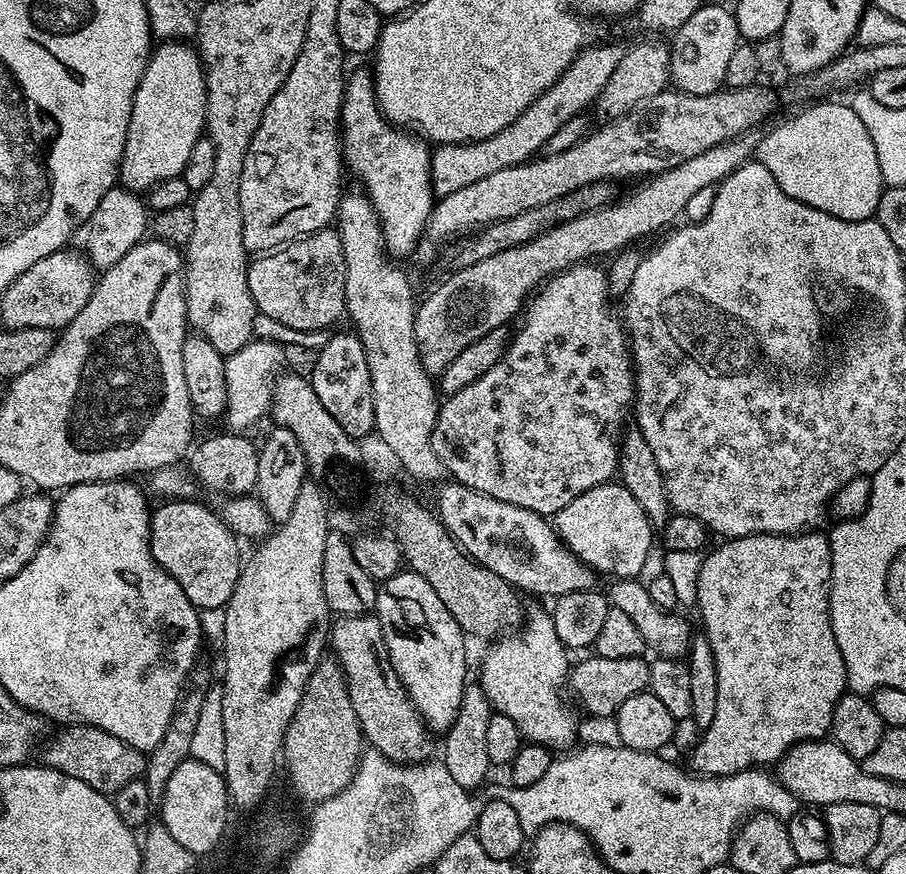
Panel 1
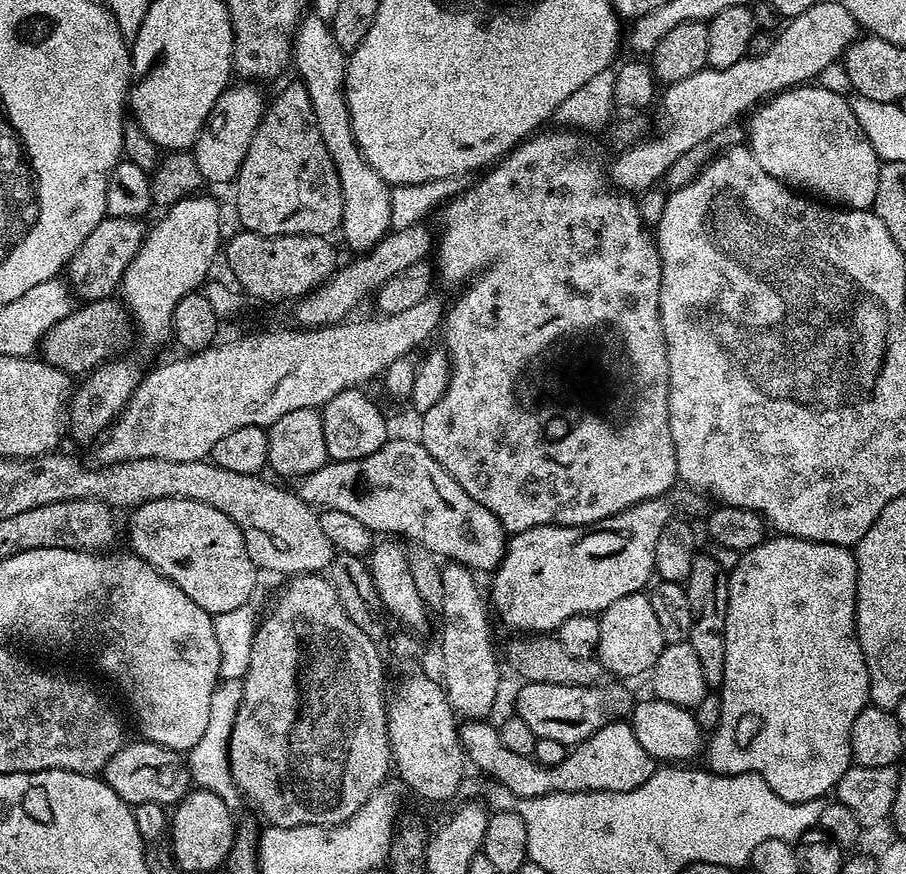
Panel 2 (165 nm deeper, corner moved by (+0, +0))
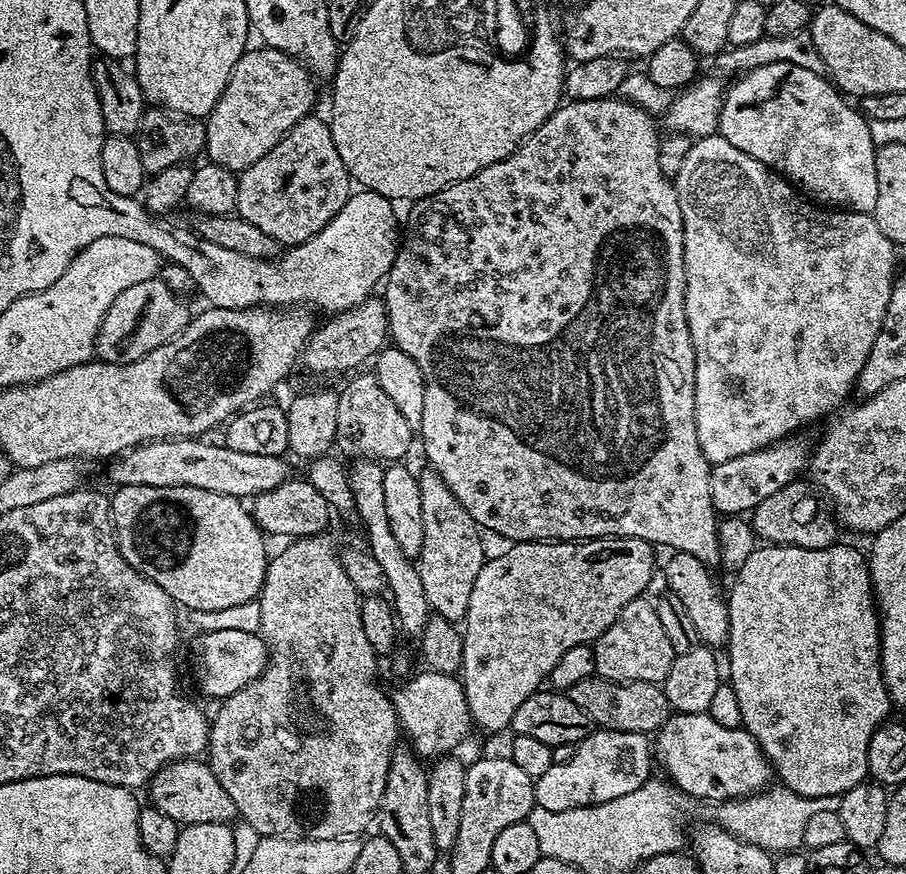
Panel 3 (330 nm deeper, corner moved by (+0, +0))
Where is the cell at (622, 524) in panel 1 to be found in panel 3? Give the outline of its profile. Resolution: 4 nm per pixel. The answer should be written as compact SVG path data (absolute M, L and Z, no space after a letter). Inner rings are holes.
M640 534L599 536L596 540L516 542L501 556L485 559L474 581L474 590L470 590L470 606L462 621L464 653L460 663L466 702L477 729L484 732L507 729L518 706L530 694L541 691L540 683L551 677L558 658L566 650L595 642L631 600L641 599L647 593L644 591L652 580L652 571L658 568L651 547Z

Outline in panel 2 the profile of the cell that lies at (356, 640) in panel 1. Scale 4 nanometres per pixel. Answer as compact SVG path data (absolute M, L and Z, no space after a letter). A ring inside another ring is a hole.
M412 676L404 684L404 693L400 700L387 701L388 741L392 747L394 768L400 771L404 784L412 792L417 792L424 800L448 800L460 788L464 780L466 757L460 744L458 717L452 711L448 693L439 679L431 680L428 676Z

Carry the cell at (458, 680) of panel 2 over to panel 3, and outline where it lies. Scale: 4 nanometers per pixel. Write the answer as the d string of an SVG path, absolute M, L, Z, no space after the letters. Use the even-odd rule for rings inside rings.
M425 470L423 473L421 471L418 479L422 494L422 530L424 531L422 550L418 557L422 586L426 590L428 605L432 607L435 615L453 622L460 622L468 612L470 590L474 590L474 581L478 579L478 570L482 570L486 559L483 540L485 537L482 535L480 525L474 522L474 518L470 518L470 514L466 514L466 506L462 506L462 502L458 502L458 498L454 498L454 494L450 494L450 486L446 486L446 482L442 482L442 478L437 472Z

